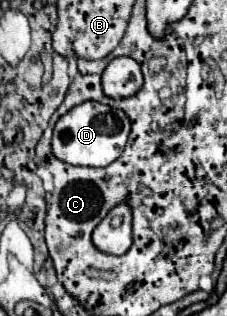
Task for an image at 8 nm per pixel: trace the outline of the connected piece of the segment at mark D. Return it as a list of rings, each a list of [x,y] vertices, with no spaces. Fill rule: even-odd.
[[[84,101],[58,119],[52,135],[52,151],[60,161],[70,165],[106,167],[122,155],[128,133],[130,119],[122,109],[114,109],[98,101]]]

